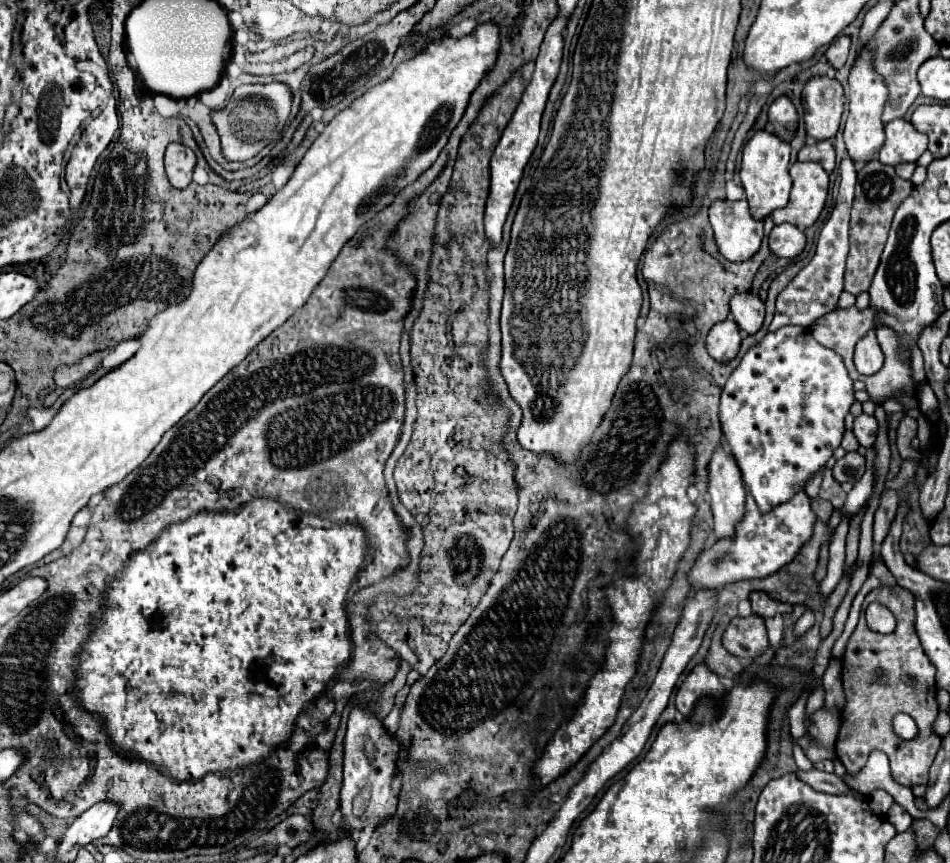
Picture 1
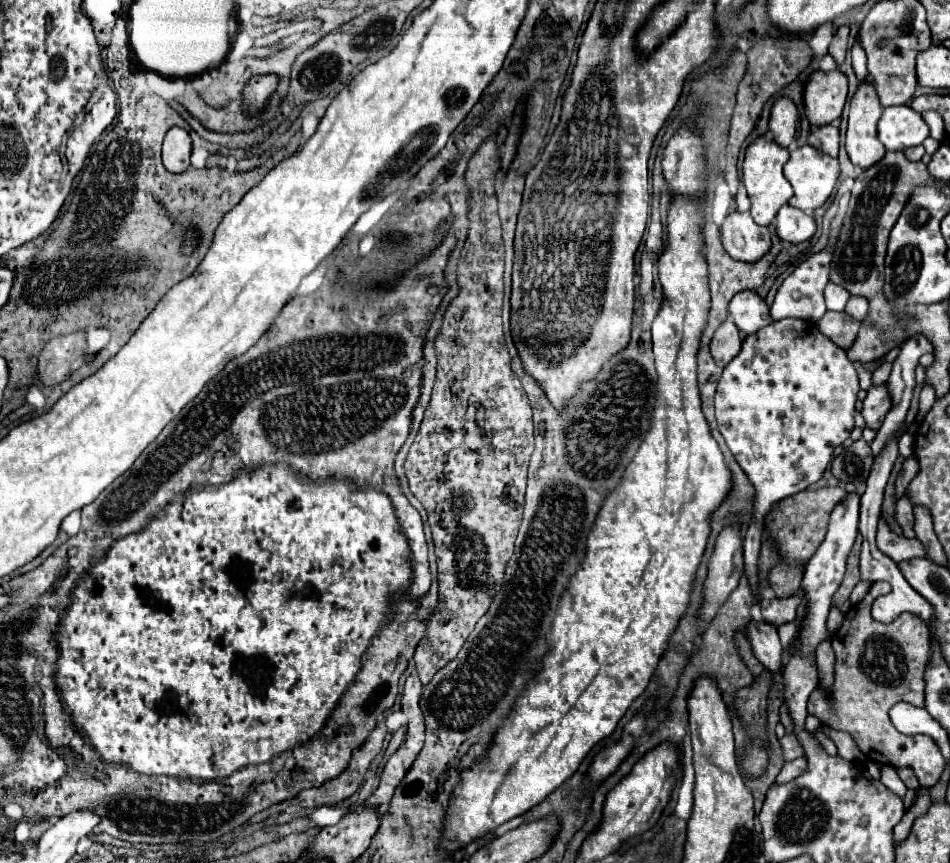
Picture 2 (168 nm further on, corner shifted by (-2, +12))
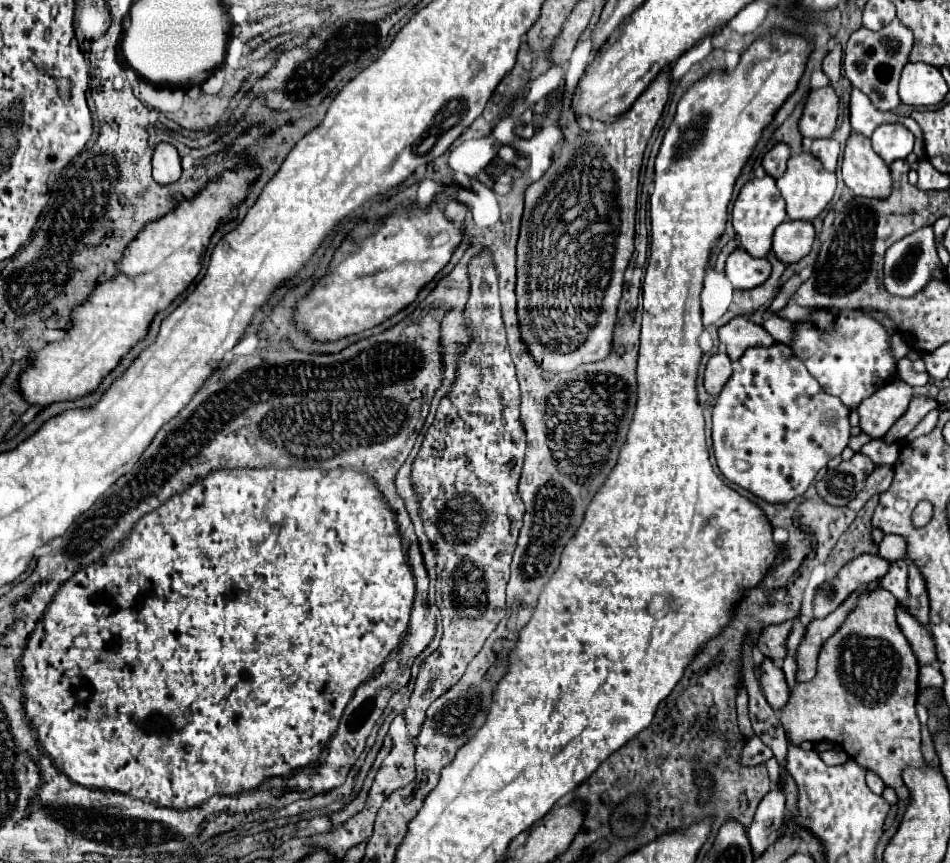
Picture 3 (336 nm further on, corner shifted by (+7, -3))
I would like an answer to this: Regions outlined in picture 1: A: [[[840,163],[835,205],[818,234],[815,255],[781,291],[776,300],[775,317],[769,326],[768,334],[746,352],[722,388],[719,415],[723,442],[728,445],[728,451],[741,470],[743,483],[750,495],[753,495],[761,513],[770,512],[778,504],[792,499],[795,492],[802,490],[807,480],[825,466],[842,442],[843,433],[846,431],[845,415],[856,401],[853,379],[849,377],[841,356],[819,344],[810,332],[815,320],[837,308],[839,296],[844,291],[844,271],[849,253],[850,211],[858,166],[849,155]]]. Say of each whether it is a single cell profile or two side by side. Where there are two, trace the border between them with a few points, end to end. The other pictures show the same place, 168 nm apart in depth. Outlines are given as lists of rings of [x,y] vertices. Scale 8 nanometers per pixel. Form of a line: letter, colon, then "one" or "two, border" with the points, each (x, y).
A: two, border (809, 327), (790, 325), (769, 331)

